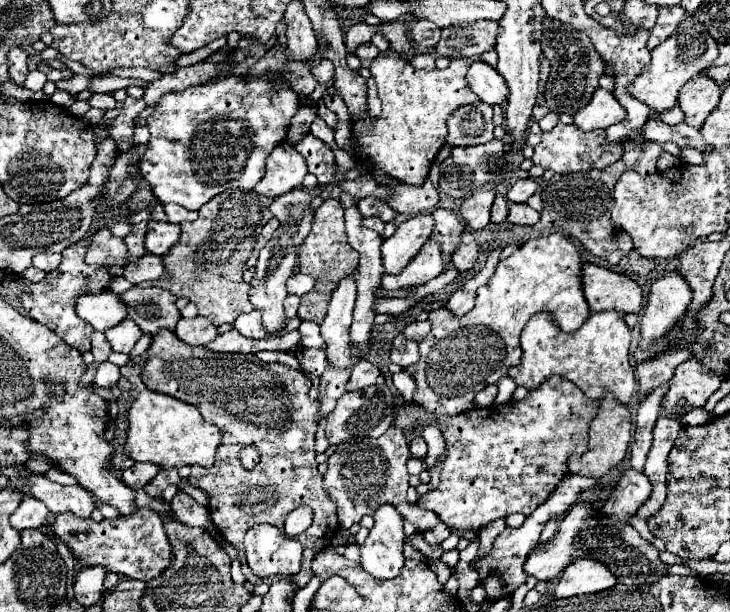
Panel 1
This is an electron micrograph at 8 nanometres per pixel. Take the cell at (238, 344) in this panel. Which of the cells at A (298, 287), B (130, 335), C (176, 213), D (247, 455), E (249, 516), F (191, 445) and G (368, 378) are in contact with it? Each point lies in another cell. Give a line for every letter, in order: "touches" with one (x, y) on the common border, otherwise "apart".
A: apart
B: apart
C: apart
D: apart
E: touches (227, 352)
F: apart
G: apart

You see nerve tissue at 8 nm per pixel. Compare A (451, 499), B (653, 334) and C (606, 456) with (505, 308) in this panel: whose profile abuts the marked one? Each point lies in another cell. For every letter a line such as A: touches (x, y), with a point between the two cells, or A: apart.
A: touches (445, 416)
B: apart
C: apart

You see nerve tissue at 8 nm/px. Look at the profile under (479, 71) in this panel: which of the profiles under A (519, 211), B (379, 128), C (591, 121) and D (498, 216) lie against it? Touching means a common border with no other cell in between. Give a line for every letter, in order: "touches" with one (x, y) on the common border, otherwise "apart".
A: apart
B: touches (467, 84)
C: apart
D: apart

